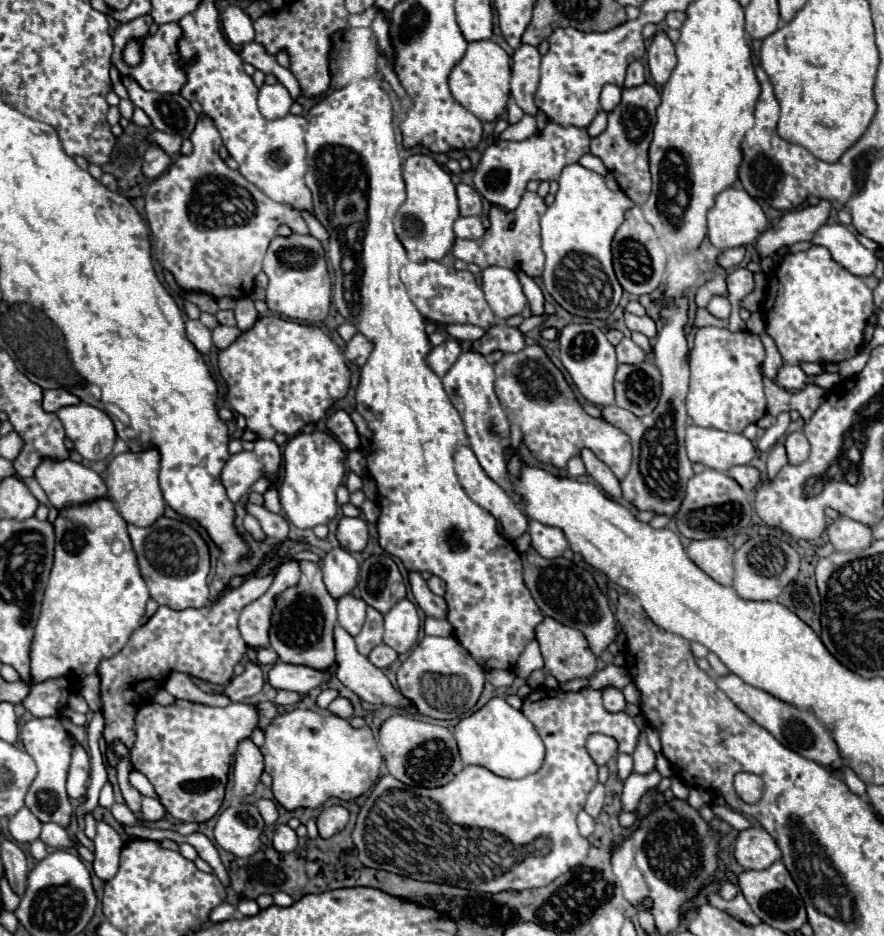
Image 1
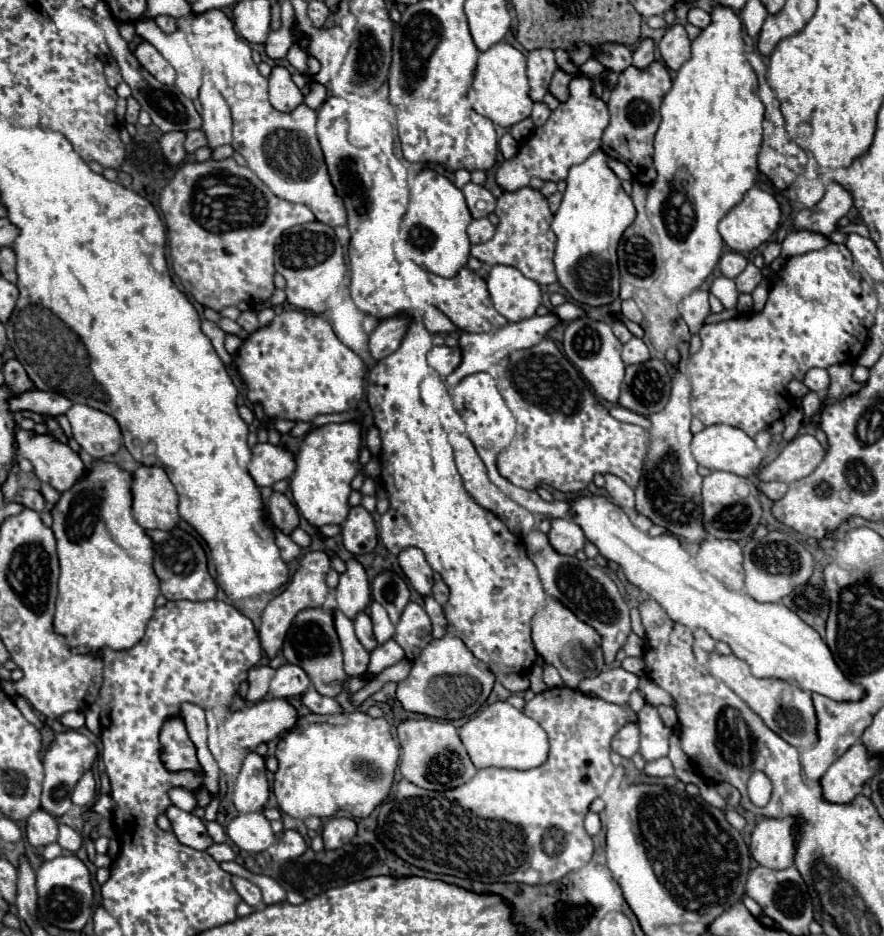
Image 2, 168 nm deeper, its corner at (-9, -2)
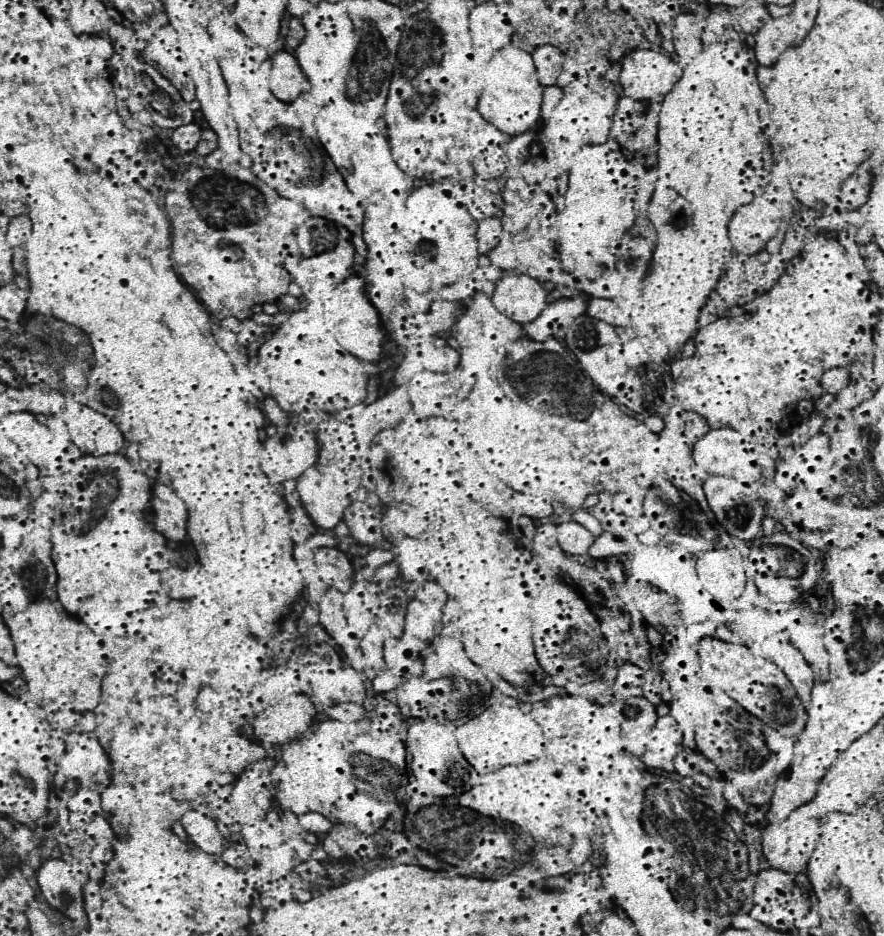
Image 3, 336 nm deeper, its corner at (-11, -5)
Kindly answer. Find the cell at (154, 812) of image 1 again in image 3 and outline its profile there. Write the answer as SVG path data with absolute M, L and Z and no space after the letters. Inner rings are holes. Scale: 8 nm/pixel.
M190 809L180 817L180 825L188 833L196 849L212 855L222 855L222 851L226 849L226 841L218 831L218 823L210 815Z

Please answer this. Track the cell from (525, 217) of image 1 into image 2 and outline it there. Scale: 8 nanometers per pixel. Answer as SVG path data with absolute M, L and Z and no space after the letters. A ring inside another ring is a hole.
M520 188L516 192L504 192L498 198L494 214L498 216L496 234L492 240L474 244L470 254L478 258L484 264L506 264L518 268L526 278L538 282L538 284L552 284L556 282L556 272L552 264L556 236L550 230L552 212L548 208L548 200L534 188Z

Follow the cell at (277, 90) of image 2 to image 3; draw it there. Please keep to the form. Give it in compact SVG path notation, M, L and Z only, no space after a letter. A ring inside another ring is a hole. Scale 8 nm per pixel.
M276 51L270 57L270 65L272 69L268 73L268 83L272 93L282 101L294 99L300 93L300 81L304 77L298 59L288 51Z

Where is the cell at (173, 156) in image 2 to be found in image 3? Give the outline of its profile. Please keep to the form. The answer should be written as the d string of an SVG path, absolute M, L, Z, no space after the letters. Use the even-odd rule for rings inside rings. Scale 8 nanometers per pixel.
M194 119L190 125L182 125L180 129L174 131L174 145L182 151L192 151L200 141L200 133L202 133L200 123L198 119Z

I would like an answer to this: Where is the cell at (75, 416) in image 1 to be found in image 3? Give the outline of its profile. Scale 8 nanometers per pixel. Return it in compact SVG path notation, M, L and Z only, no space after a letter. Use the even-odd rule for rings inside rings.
M78 401L66 403L64 421L72 443L76 443L82 453L106 455L118 451L122 445L120 429L108 417L86 405L78 405Z

